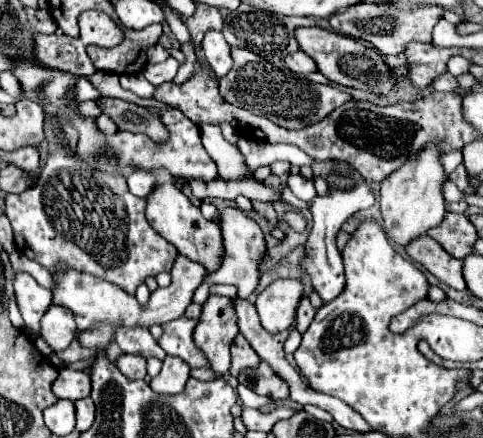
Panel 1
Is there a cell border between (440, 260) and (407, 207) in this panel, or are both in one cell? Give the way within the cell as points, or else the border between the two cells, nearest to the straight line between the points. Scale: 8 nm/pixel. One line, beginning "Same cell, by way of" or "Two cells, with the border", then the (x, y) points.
Two cells, with the border (404, 248), (407, 247), (407, 245), (410, 245), (411, 241), (414, 241), (415, 239), (418, 239), (419, 237), (422, 237), (423, 235), (427, 234)

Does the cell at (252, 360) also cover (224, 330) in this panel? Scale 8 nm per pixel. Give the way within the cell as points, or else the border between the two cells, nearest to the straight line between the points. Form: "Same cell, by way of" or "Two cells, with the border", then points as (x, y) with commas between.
Two cells, with the border (229, 373), (232, 361), (231, 347), (233, 341), (235, 340), (235, 337), (237, 337), (238, 334), (240, 334)

